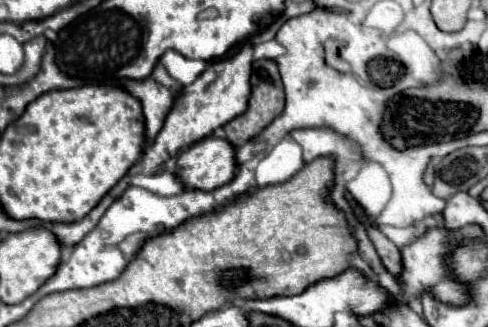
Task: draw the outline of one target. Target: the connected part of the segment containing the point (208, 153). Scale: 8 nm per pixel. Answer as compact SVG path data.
M205 137L193 143L189 149L181 151L177 157L177 177L187 183L187 189L215 189L217 185L225 185L235 177L237 161L235 161L235 147L225 141L225 137Z

